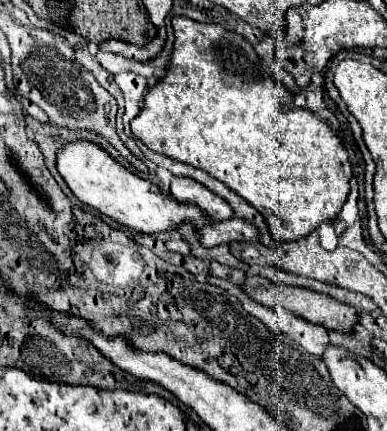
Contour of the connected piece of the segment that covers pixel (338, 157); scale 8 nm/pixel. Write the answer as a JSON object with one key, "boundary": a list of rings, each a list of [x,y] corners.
{"boundary":[[[174,16],[172,18],[172,28],[174,28],[176,40],[174,40],[174,50],[172,50],[172,56],[170,56],[166,76],[162,80],[158,80],[158,84],[148,88],[148,94],[144,98],[144,108],[130,122],[132,134],[138,140],[142,140],[150,150],[154,150],[158,154],[164,154],[168,158],[174,158],[178,162],[184,162],[184,164],[192,164],[194,168],[200,168],[200,170],[208,172],[210,176],[214,176],[216,180],[224,182],[230,190],[240,194],[244,200],[248,200],[252,206],[256,206],[256,210],[260,210],[260,214],[266,216],[276,240],[300,240],[300,238],[308,236],[310,232],[314,232],[322,222],[328,222],[328,220],[336,218],[342,210],[342,204],[346,202],[346,196],[350,192],[348,180],[352,178],[352,164],[348,160],[348,152],[342,146],[336,132],[324,120],[320,120],[316,114],[312,114],[310,110],[290,108],[292,94],[280,82],[276,82],[270,74],[260,74],[260,58],[258,58],[254,46],[246,38],[242,38],[240,34],[236,34],[232,30],[226,30],[220,24],[202,24],[202,22],[196,22],[196,20],[190,20],[190,18],[184,18],[184,16]]]}

